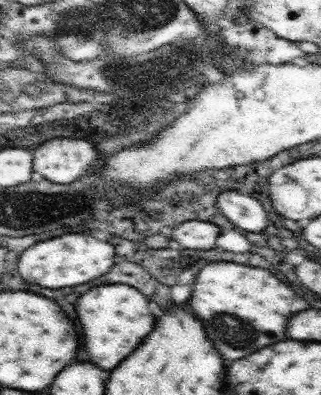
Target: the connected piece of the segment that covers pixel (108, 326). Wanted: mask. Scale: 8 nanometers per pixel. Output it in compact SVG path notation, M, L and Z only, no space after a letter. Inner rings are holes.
M105 284L85 292L77 302L77 318L83 330L83 344L95 362L107 372L117 368L155 328L155 316L149 310L149 300L133 286Z

